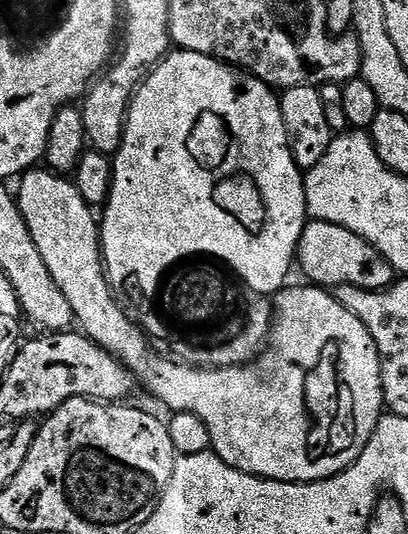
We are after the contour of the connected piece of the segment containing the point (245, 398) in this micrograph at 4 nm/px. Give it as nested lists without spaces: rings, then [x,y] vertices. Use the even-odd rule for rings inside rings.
[[[37,166],[32,171],[19,177],[18,184],[20,184],[20,192],[18,191],[20,213],[30,230],[30,238],[34,238],[34,246],[38,246],[38,250],[42,254],[42,262],[46,262],[46,270],[50,270],[50,278],[54,278],[54,282],[58,282],[58,290],[62,290],[62,294],[66,294],[66,302],[70,302],[70,310],[79,331],[83,332],[85,336],[89,336],[95,344],[106,349],[115,360],[121,360],[128,367],[133,377],[139,383],[140,380],[144,383],[142,388],[145,393],[154,398],[162,399],[175,413],[189,412],[192,415],[197,415],[206,424],[206,429],[209,430],[211,451],[215,452],[218,458],[222,458],[222,462],[234,466],[234,470],[242,470],[251,476],[261,476],[267,480],[281,480],[287,484],[310,484],[314,480],[328,480],[330,477],[344,472],[360,457],[362,450],[366,450],[366,446],[378,426],[380,417],[385,411],[384,391],[382,390],[382,378],[380,377],[380,355],[374,346],[374,338],[370,338],[370,330],[366,330],[366,326],[362,326],[362,322],[357,316],[350,314],[350,310],[346,310],[346,306],[339,304],[331,291],[319,286],[304,286],[308,288],[285,286],[275,293],[274,327],[270,333],[270,343],[266,350],[261,352],[252,363],[246,364],[242,368],[202,368],[193,366],[191,363],[189,363],[190,365],[179,364],[176,360],[167,360],[166,357],[159,356],[148,345],[148,340],[144,337],[143,330],[140,329],[143,327],[129,313],[128,317],[120,309],[121,301],[114,295],[112,286],[108,283],[108,278],[104,274],[104,261],[100,255],[100,226],[97,217],[95,215],[92,217],[93,209],[82,198],[82,194],[78,194],[75,183],[63,175]]]

